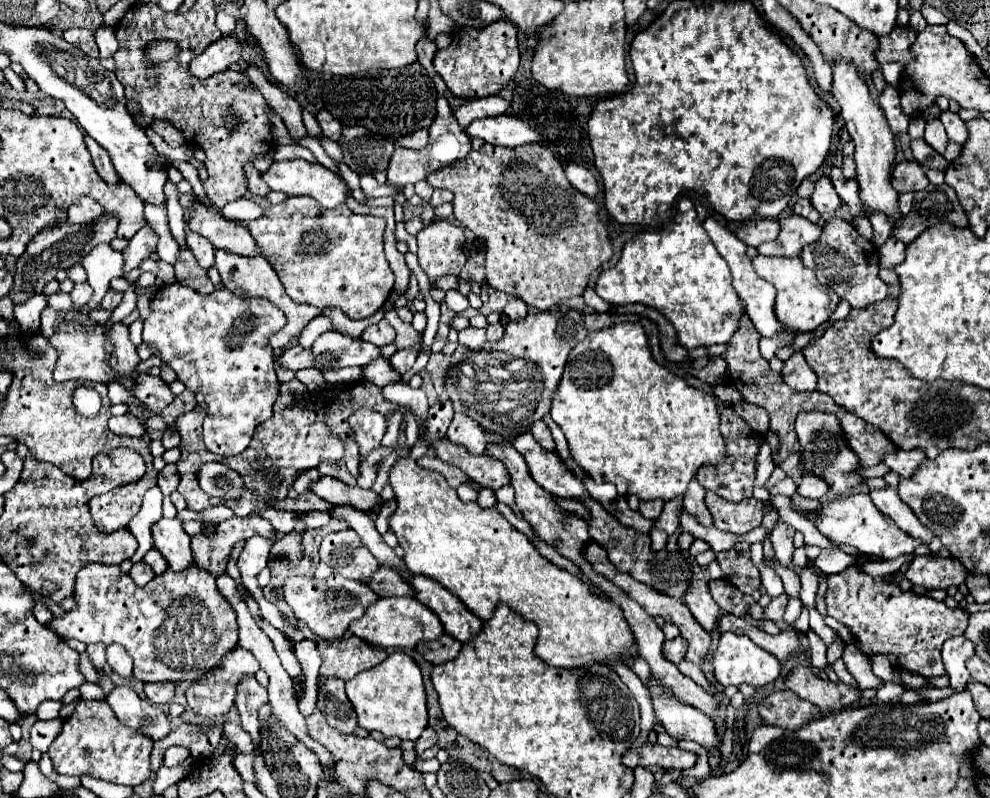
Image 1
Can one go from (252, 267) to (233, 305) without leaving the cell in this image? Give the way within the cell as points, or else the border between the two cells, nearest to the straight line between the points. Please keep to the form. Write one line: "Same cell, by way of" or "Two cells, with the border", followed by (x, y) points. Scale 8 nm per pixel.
Two cells, with the border (225, 287), (234, 292), (236, 296), (265, 298), (285, 314), (287, 324), (280, 330), (280, 333), (274, 334), (270, 338), (273, 349)

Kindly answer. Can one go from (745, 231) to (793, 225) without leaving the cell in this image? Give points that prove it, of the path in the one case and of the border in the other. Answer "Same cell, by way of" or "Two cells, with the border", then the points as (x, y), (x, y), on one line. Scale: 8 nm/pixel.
Two cells, with the border (757, 247), (761, 243), (769, 242), (770, 240), (775, 240), (775, 237), (778, 235), (779, 232), (779, 224), (777, 219)

